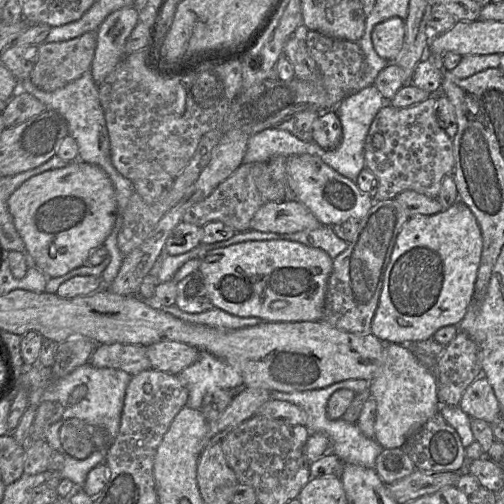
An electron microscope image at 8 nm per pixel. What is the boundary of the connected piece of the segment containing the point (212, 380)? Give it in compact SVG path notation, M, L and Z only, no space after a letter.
M199 351L199 357L193 364L177 374L181 384L188 391L186 407L200 409L206 393L211 389L234 389L243 385L241 375L224 360L210 354L207 351Z

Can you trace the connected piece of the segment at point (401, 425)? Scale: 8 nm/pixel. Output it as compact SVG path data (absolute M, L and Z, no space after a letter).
M384 343L384 363L369 388L377 403L374 438L384 448L402 447L412 433L439 411L436 378L408 345Z

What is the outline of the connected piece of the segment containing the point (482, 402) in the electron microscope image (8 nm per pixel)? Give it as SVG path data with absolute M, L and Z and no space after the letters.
M486 377L476 378L464 391L459 407L470 418L493 423L501 416L499 402Z

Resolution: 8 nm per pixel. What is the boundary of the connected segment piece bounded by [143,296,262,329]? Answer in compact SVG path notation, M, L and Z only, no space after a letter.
M156 296L143 300L147 305L156 310L170 313L173 316L190 323L202 324L211 327L238 329L254 326L262 322L262 320L258 317L239 317L217 307L212 307L208 311L201 313L187 313L182 311L176 305L166 306L162 304Z

